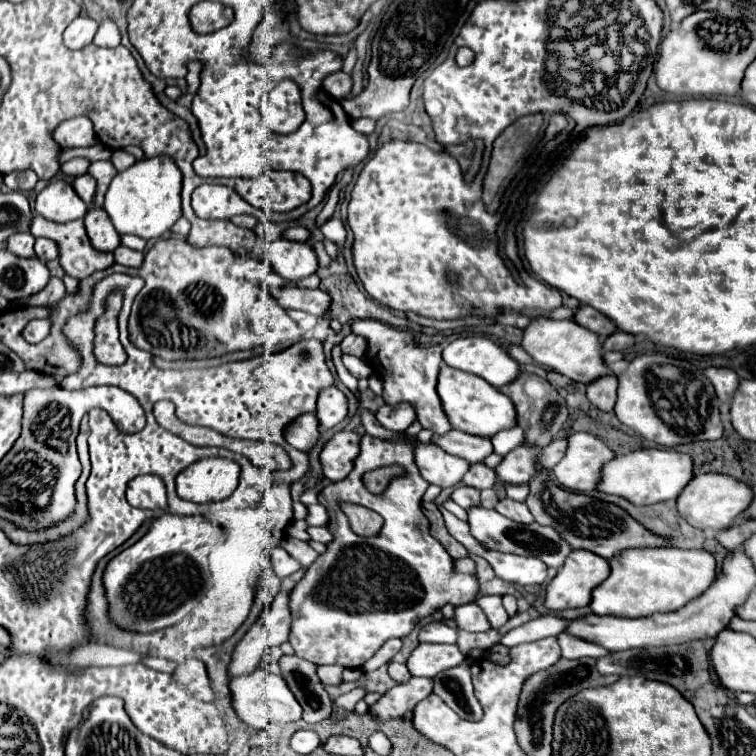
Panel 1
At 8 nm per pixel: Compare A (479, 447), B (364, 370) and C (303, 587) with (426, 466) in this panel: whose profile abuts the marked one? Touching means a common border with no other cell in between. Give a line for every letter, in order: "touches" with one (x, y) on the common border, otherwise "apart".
A: touches (450, 453)
B: apart
C: touches (416, 464)

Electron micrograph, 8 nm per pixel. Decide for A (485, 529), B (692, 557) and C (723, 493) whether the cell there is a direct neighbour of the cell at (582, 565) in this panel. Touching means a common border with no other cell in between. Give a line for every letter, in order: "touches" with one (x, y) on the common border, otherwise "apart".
A: touches (565, 558)
B: touches (600, 583)
C: apart

